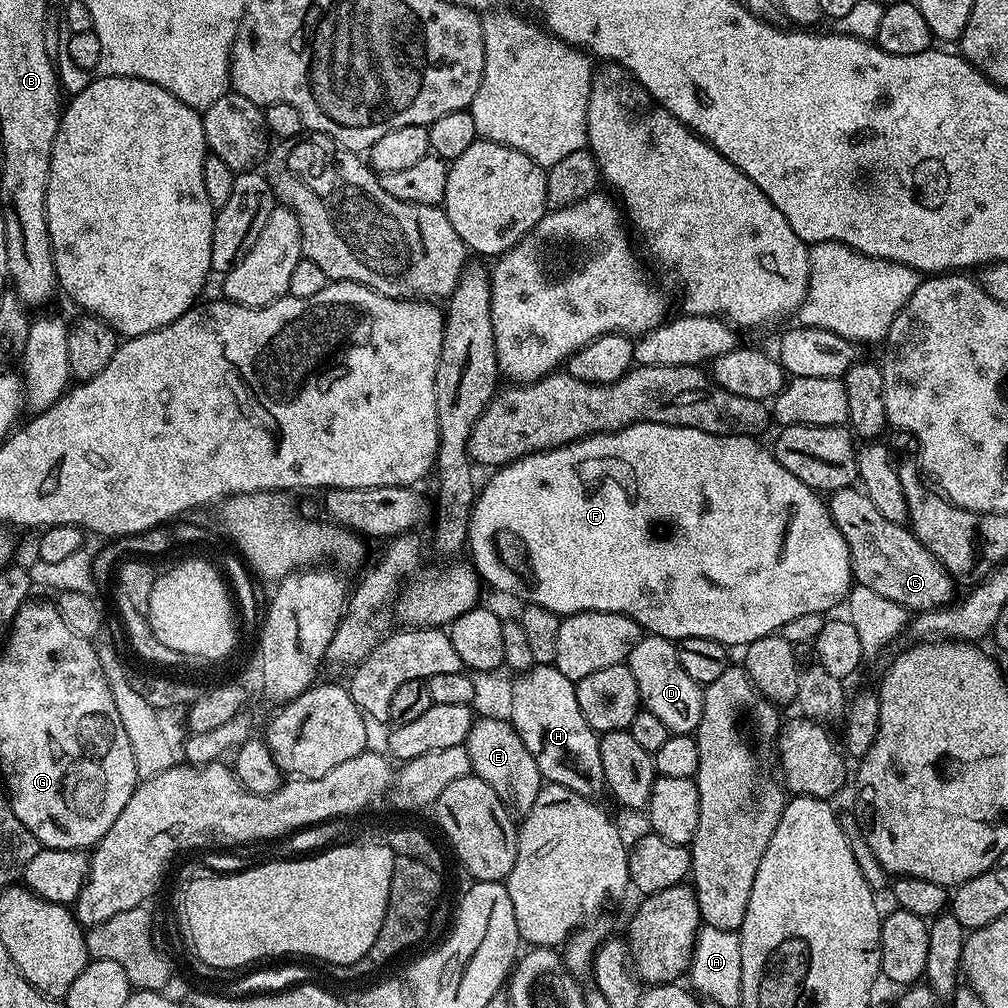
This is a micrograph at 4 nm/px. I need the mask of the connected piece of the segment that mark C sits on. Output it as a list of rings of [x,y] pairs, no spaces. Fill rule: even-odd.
[[[859,487],[840,488],[827,497],[826,503],[834,518],[834,526],[838,526],[842,538],[846,538],[855,583],[866,586],[866,590],[874,590],[874,594],[882,594],[882,598],[890,598],[890,602],[898,602],[898,606],[907,608],[912,614],[953,603],[952,575],[904,524],[882,518],[874,502],[870,502]]]

